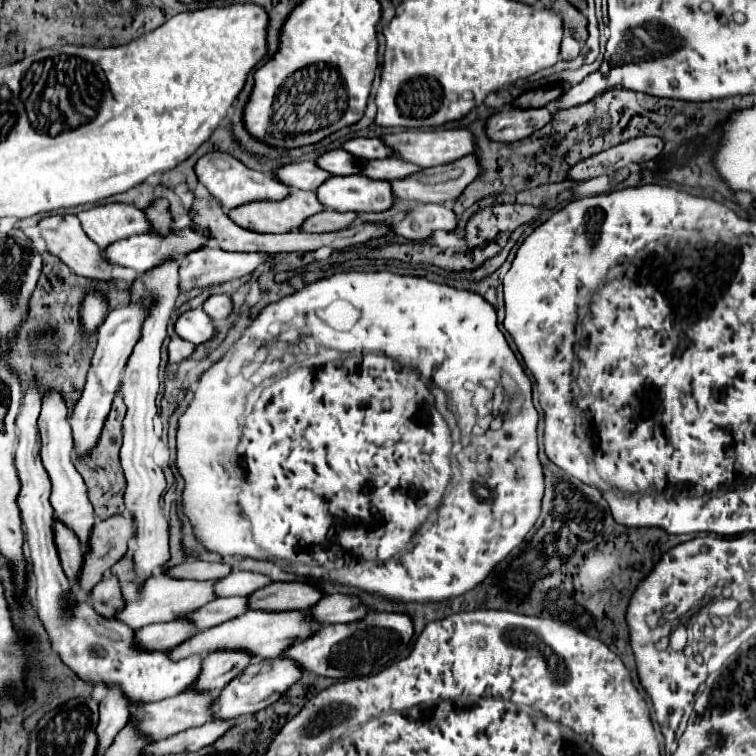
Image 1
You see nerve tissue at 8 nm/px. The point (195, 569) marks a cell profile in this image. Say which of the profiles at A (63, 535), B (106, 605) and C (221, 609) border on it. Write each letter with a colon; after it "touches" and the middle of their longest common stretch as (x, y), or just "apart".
A: apart
B: apart
C: apart

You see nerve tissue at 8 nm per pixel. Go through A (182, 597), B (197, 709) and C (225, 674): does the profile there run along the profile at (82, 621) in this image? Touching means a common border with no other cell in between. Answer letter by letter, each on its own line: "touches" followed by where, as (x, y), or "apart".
A: touches (124, 622)
B: touches (165, 698)
C: touches (198, 673)

